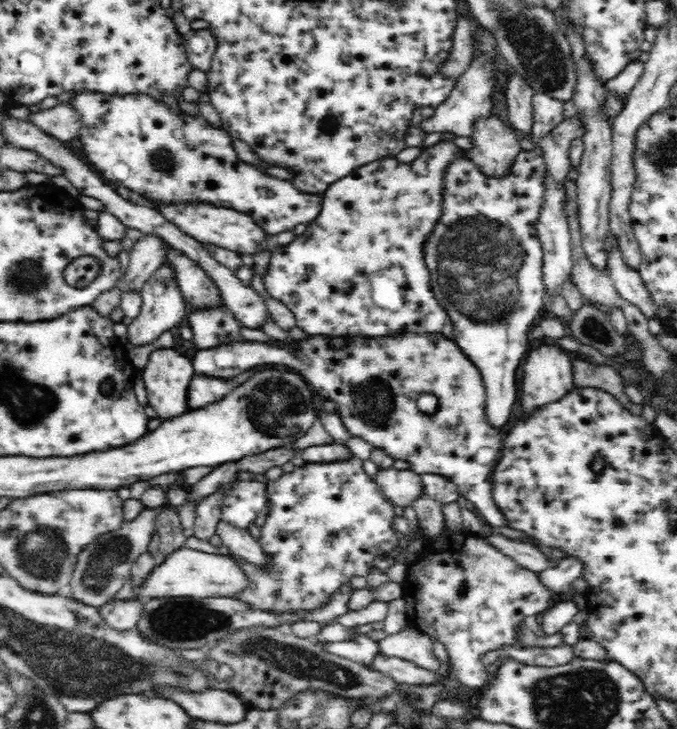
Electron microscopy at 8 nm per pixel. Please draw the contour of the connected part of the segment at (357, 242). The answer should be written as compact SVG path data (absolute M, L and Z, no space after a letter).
M439 142L424 148L411 164L400 164L396 158L386 156L332 182L320 195L321 209L305 232L289 244L273 248L263 278L269 295L285 304L294 313L297 326L308 334L373 338L441 332L449 316L429 287L429 272L424 260L420 260L420 246L441 209L441 172L460 152L453 142Z

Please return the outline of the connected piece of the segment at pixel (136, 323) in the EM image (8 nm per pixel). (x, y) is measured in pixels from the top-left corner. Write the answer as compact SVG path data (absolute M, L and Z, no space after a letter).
M164 264L159 270L148 278L148 282L143 284L139 292L141 303L136 315L132 317L132 322L128 324L128 341L132 346L146 346L158 338L163 332L171 328L180 328L181 322L187 313L187 305L179 288L177 287L173 272L168 265Z

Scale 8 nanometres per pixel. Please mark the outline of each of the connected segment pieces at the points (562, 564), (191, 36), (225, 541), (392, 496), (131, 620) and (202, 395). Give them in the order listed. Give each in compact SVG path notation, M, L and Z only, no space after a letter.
M564 557L558 564L537 572L539 583L550 592L566 592L570 584L581 576L581 564L575 558Z
M191 29L184 38L184 48L192 68L206 72L216 48L216 39L208 29Z
M220 519L216 523L215 534L220 536L222 544L230 548L231 554L246 557L246 559L256 563L258 567L267 565L265 555L259 543L250 535L249 529L240 528L232 523Z
M380 468L375 481L382 487L384 497L388 497L398 508L411 505L413 498L422 490L420 475L410 468Z
M110 600L97 608L104 625L112 630L127 632L136 627L142 614L143 603L138 600Z
M195 374L185 392L186 407L197 409L222 400L232 392L233 387L231 381Z

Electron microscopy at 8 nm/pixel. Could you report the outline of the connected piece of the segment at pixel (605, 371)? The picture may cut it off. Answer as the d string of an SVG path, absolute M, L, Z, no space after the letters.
M579 354L571 355L573 384L580 387L601 388L612 394L619 404L622 404L632 414L643 415L643 406L630 402L624 392L625 378L611 365L592 364L583 360Z

